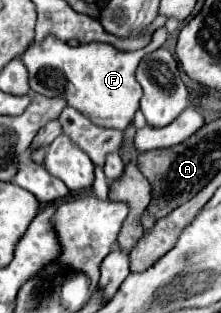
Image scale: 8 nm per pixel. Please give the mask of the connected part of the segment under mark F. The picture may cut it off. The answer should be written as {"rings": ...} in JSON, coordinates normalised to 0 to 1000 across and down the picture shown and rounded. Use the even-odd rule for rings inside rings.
{"rings":[[[738,83],[701,99],[665,153],[620,166],[548,166],[466,134],[403,134],[321,153],[312,141],[213,115],[195,134],[140,134],[95,192],[131,224],[131,268],[149,294],[303,319],[321,345],[457,409],[566,415],[602,390],[611,358],[629,351],[629,319],[647,307],[647,288],[611,256],[611,217],[656,173],[729,150],[751,125],[756,99]]]}

